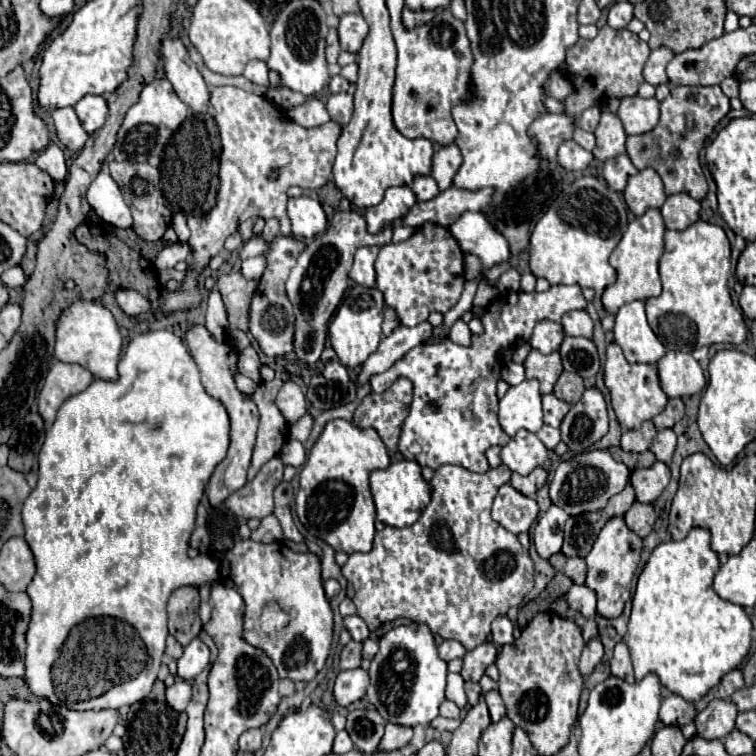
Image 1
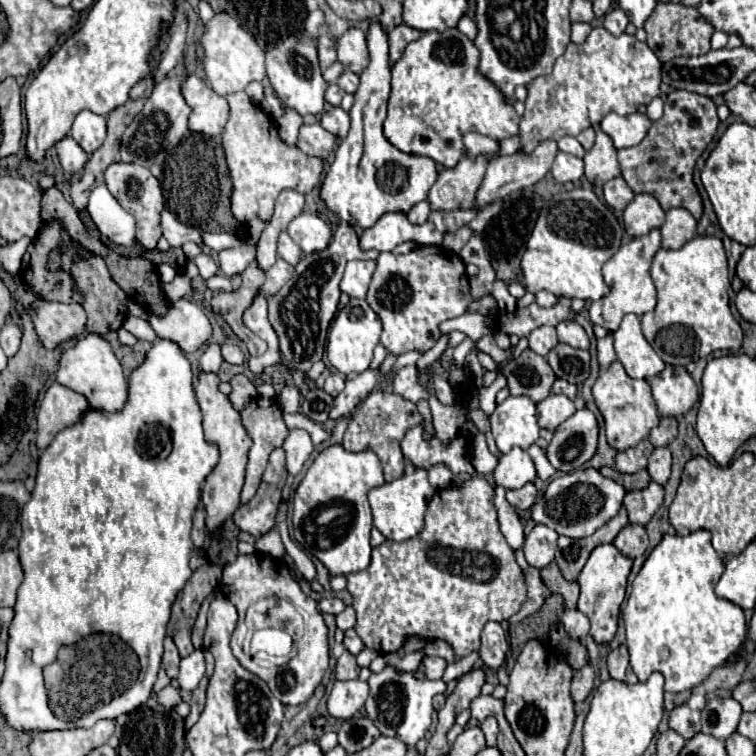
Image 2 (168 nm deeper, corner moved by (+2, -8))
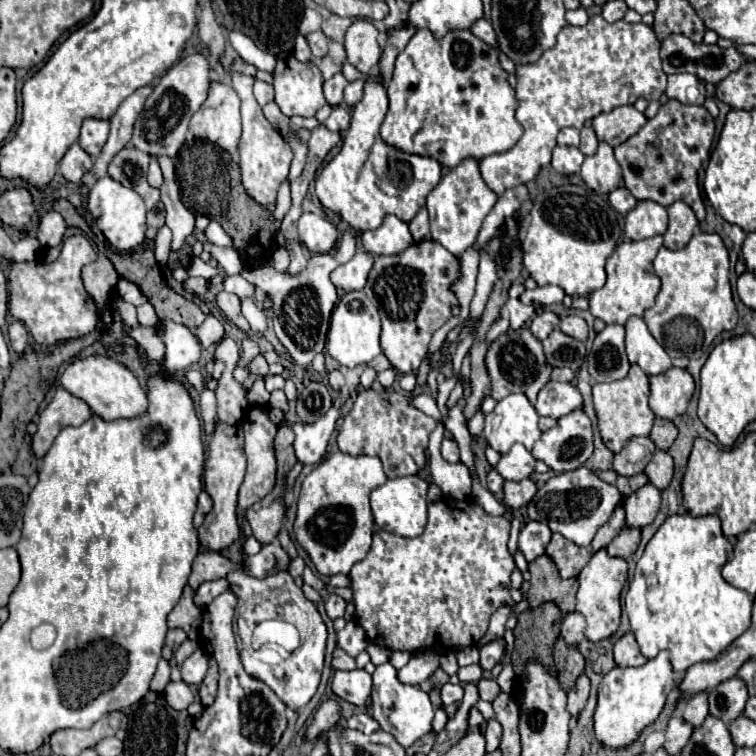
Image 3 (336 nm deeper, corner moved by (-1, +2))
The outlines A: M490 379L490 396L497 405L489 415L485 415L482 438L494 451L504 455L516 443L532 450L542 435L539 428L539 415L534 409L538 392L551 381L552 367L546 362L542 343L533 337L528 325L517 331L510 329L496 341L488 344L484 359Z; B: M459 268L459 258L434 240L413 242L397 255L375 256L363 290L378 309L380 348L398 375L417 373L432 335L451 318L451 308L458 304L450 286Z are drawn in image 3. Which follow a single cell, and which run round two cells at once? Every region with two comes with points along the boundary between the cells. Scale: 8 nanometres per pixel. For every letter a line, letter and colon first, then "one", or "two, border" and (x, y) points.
A: two, border (497, 402), (508, 394), (521, 392), (532, 405)
B: one

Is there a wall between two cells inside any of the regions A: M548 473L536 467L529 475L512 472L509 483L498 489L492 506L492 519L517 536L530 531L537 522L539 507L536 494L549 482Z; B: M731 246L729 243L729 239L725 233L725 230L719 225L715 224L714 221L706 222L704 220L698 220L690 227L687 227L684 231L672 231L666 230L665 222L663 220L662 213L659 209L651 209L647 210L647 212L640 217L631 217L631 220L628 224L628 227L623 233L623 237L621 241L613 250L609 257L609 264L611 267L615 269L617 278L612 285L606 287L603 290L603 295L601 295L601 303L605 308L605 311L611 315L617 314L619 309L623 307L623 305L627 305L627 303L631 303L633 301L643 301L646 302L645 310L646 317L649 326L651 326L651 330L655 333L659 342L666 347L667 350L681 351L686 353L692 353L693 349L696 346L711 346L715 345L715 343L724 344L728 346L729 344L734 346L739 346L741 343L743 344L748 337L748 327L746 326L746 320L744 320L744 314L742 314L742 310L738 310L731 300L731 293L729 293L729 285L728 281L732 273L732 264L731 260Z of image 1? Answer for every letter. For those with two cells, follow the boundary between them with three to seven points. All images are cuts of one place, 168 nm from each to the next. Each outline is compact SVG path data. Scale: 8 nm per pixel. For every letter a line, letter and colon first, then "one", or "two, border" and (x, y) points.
A: two, border (509, 482), (521, 493), (535, 500)
B: two, border (666, 230), (663, 233), (663, 247), (657, 270), (661, 292), (645, 301)

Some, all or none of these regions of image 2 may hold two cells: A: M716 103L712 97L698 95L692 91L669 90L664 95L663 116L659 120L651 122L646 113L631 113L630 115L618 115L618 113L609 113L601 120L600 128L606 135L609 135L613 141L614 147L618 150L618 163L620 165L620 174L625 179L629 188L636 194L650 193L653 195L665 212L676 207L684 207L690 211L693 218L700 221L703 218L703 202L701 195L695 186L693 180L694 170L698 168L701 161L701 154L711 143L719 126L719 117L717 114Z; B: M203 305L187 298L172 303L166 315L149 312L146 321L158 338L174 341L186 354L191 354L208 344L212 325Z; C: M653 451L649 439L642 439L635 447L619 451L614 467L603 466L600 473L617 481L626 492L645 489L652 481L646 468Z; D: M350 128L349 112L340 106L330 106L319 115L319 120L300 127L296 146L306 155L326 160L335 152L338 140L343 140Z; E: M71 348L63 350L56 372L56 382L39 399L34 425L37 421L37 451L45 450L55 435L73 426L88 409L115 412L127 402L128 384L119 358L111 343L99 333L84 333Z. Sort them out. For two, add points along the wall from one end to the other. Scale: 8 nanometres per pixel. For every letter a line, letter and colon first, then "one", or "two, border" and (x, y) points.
A: two, border (652, 122), (646, 134), (637, 144), (617, 149)
B: one
C: two, border (613, 468), (616, 468), (621, 473), (632, 473), (640, 468), (645, 469)
D: two, border (319, 119), (320, 124), (338, 139)
E: two, border (56, 382), (60, 382), (80, 392), (90, 407)

